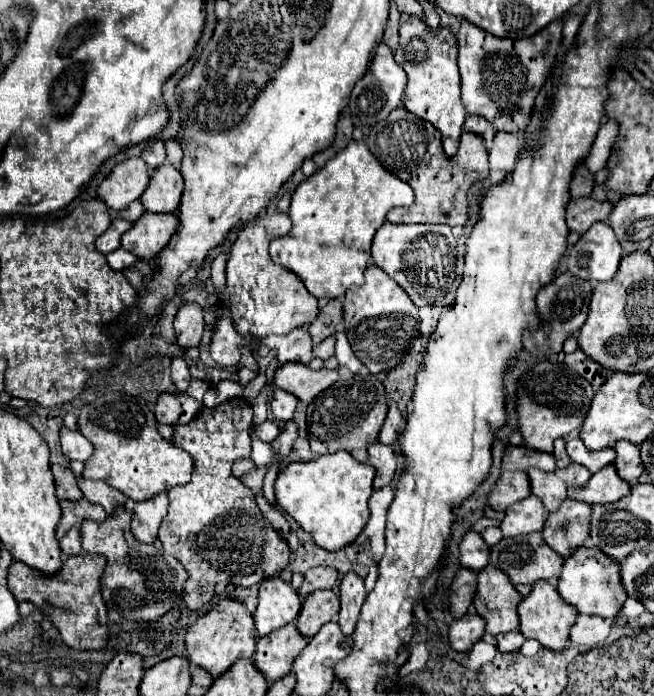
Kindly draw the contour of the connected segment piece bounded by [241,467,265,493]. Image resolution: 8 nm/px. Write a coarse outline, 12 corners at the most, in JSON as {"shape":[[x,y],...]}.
{"shape":[[257,467],[245,475],[243,481],[255,493],[263,487],[265,469]]}

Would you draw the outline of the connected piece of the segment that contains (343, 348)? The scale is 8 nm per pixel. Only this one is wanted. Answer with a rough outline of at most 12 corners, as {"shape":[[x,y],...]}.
{"shape":[[337,331],[339,365],[359,371],[361,361],[353,355],[345,331]]}

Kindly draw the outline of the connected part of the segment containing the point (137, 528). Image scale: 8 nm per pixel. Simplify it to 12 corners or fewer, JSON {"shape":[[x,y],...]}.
{"shape":[[167,493],[133,505],[135,539],[153,543],[167,515]]}

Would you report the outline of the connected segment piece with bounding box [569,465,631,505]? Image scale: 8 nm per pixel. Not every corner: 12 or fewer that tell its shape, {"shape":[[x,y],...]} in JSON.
{"shape":[[613,465],[603,467],[585,487],[569,489],[569,497],[613,503],[631,493]]}

